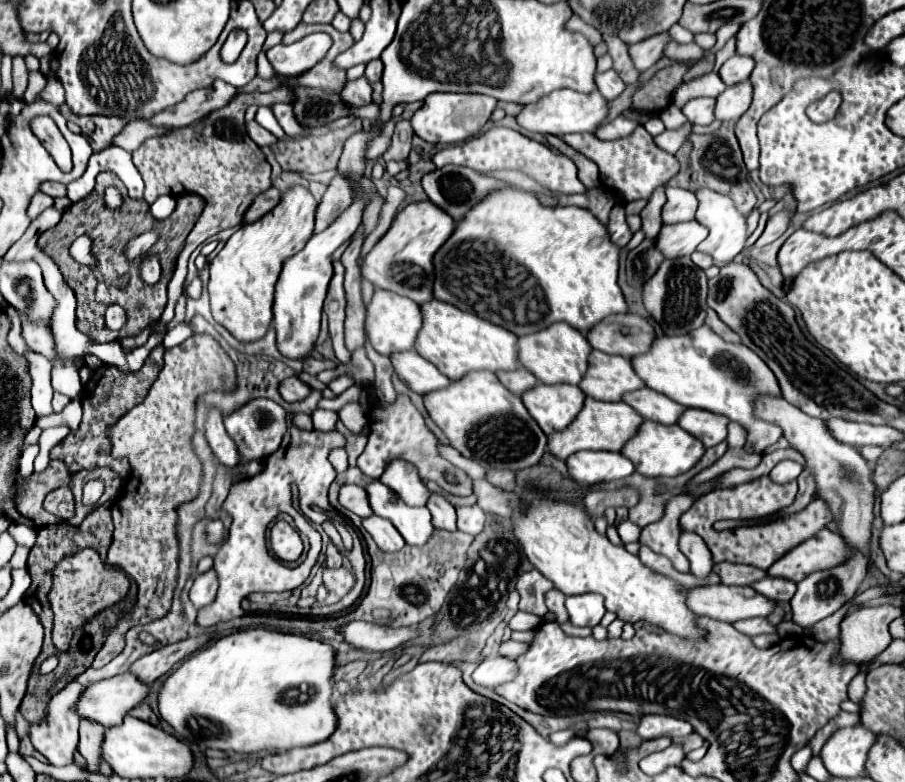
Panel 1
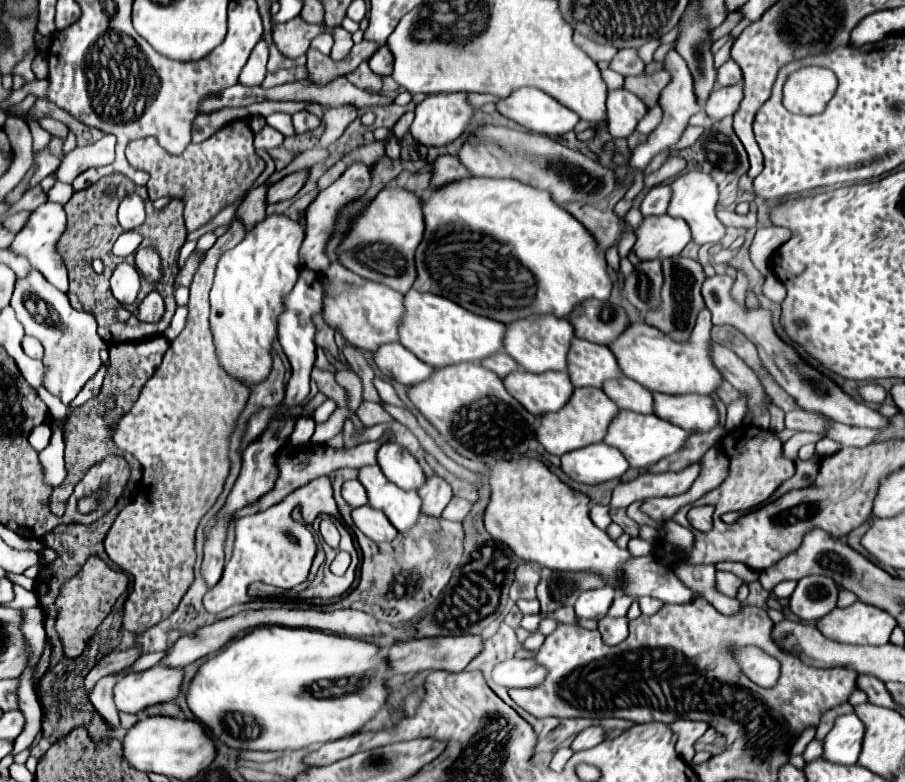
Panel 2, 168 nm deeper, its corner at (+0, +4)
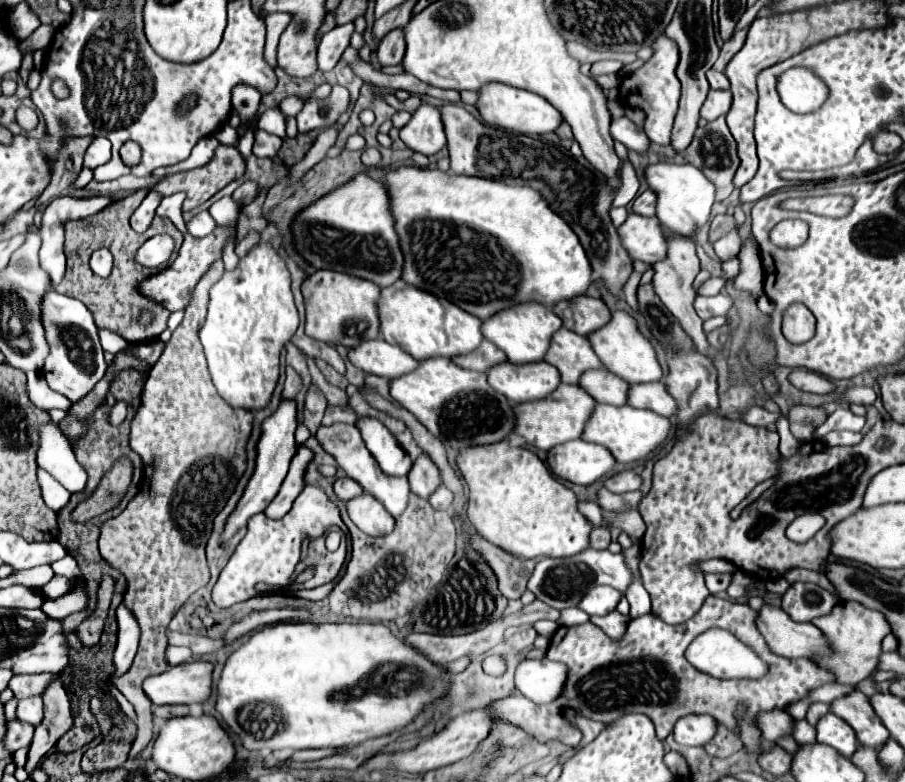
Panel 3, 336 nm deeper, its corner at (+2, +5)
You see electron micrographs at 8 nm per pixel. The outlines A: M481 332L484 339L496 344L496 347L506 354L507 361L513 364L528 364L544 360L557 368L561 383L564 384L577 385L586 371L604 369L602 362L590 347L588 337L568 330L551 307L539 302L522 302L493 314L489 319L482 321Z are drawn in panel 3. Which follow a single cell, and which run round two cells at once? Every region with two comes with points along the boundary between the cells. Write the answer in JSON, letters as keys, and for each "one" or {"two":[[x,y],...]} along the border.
{"A":{"two":[[562,326],[551,336],[542,356],[543,359]]}}

